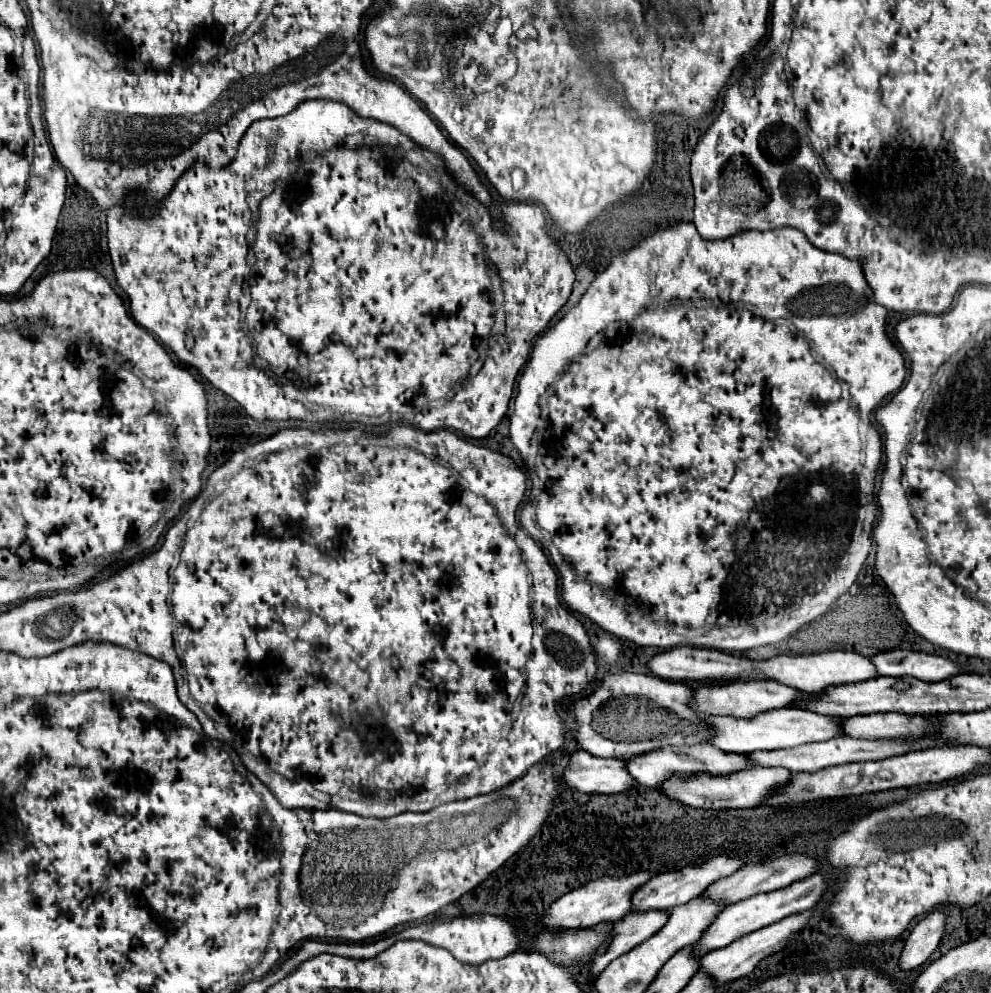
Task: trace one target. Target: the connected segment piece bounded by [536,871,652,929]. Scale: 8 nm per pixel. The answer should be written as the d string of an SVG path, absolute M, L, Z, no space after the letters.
M634 873L628 877L600 877L596 881L590 881L584 887L572 889L566 895L562 895L560 899L556 899L544 915L538 917L538 925L542 925L544 929L584 929L584 927L592 927L600 921L620 921L624 915L630 913L630 899L632 893L644 885L652 875L650 873Z

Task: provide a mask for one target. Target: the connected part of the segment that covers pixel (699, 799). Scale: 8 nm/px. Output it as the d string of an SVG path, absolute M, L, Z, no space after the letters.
M754 767L746 771L736 771L734 775L694 775L694 779L670 779L666 787L658 787L666 795L686 803L690 807L702 809L732 809L732 807L756 807L762 803L778 785L784 785L790 779L790 771L786 769L764 769Z

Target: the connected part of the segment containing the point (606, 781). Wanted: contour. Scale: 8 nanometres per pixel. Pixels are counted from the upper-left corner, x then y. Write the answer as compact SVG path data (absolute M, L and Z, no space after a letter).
M574 751L564 771L564 783L580 793L622 793L636 785L622 759L600 759L586 751Z

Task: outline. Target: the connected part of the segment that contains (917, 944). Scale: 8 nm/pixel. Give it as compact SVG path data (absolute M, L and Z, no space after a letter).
M934 911L912 929L898 961L898 967L902 971L920 967L934 953L944 933L944 923L946 923L946 915L942 911Z

